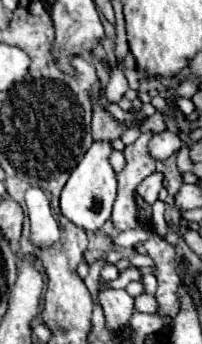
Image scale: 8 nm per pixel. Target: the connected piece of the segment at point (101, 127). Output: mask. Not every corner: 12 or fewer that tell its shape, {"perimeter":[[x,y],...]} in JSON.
{"perimeter":[[106,98],[94,106],[92,138],[96,142],[120,138],[126,126],[104,108]]}

